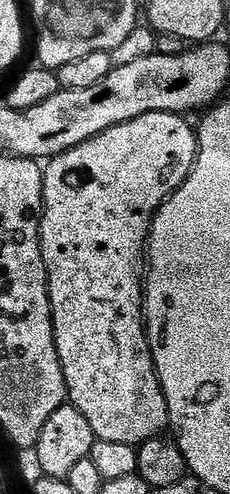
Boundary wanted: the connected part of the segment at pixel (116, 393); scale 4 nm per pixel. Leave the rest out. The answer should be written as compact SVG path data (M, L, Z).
M148 113L139 115L127 123L119 123L75 147L52 158L44 166L45 203L41 210L41 254L45 260L45 270L49 273L49 298L53 312L53 334L59 351L59 363L65 376L65 391L68 400L91 423L94 438L107 443L127 443L140 446L152 437L160 437L169 429L167 399L161 390L157 378L157 368L153 362L153 353L149 350L149 334L143 316L143 270L147 265L147 242L153 217L162 203L174 193L193 170L197 158L197 134L194 126L189 126L184 116L179 113Z

